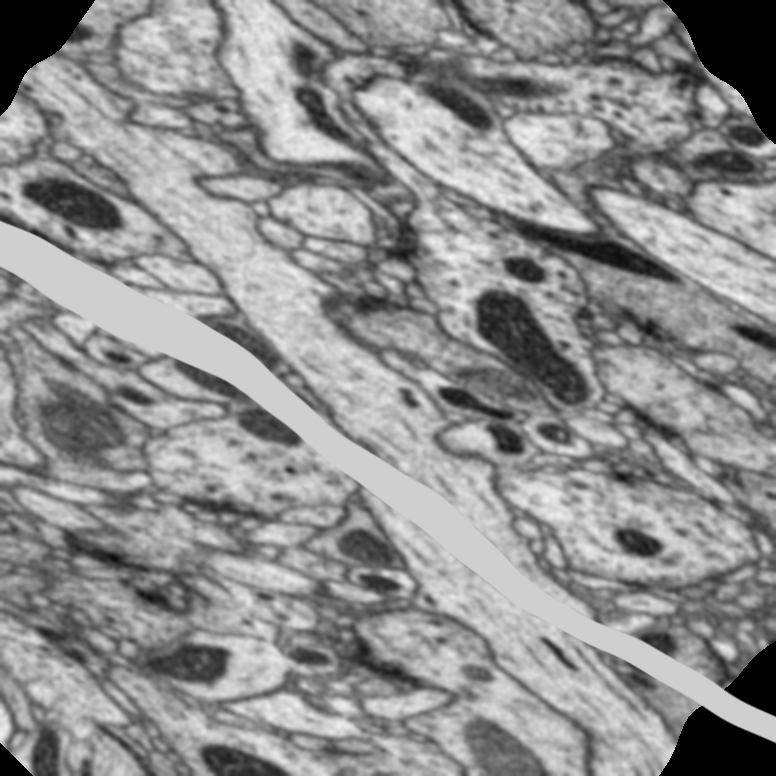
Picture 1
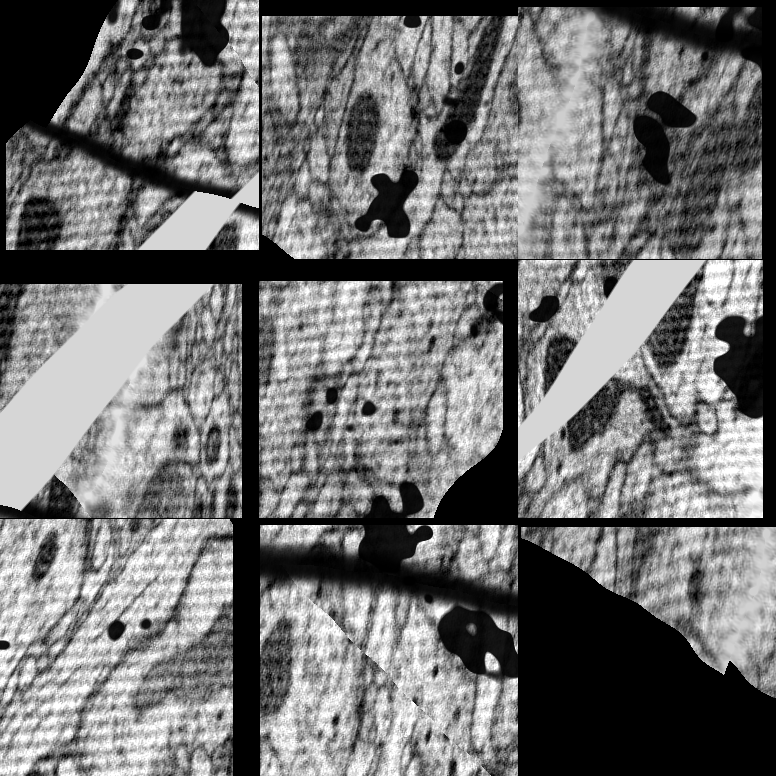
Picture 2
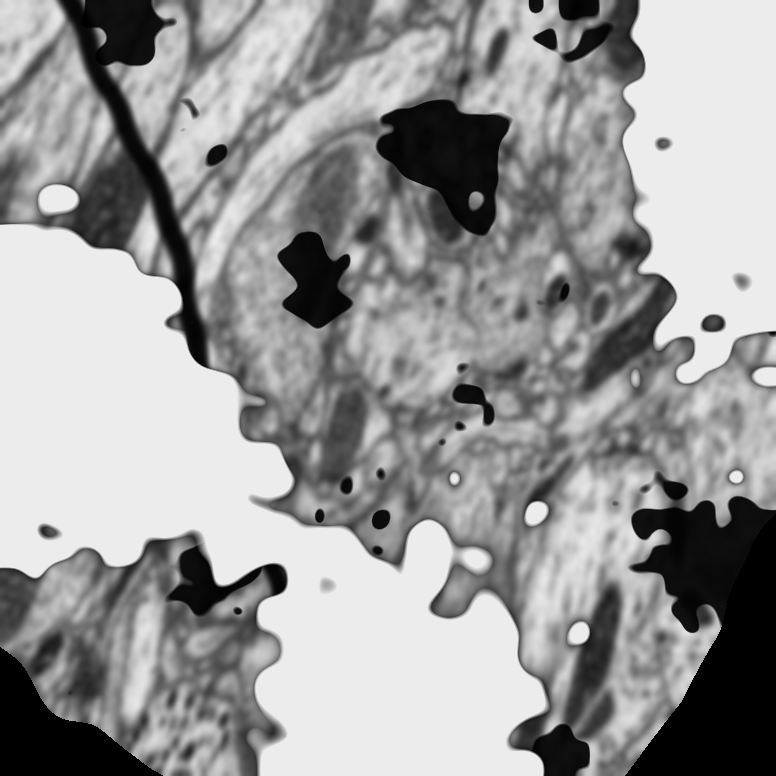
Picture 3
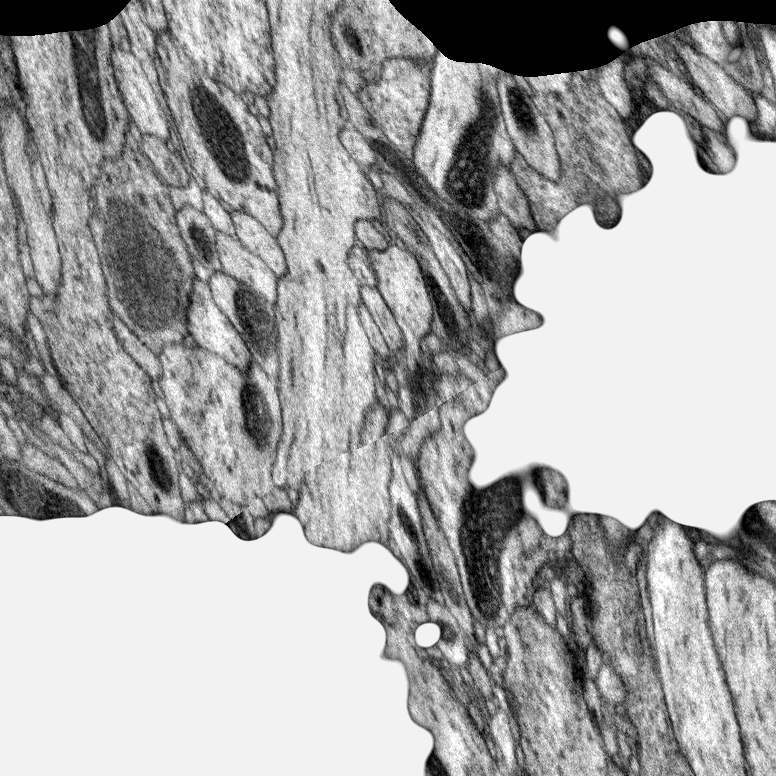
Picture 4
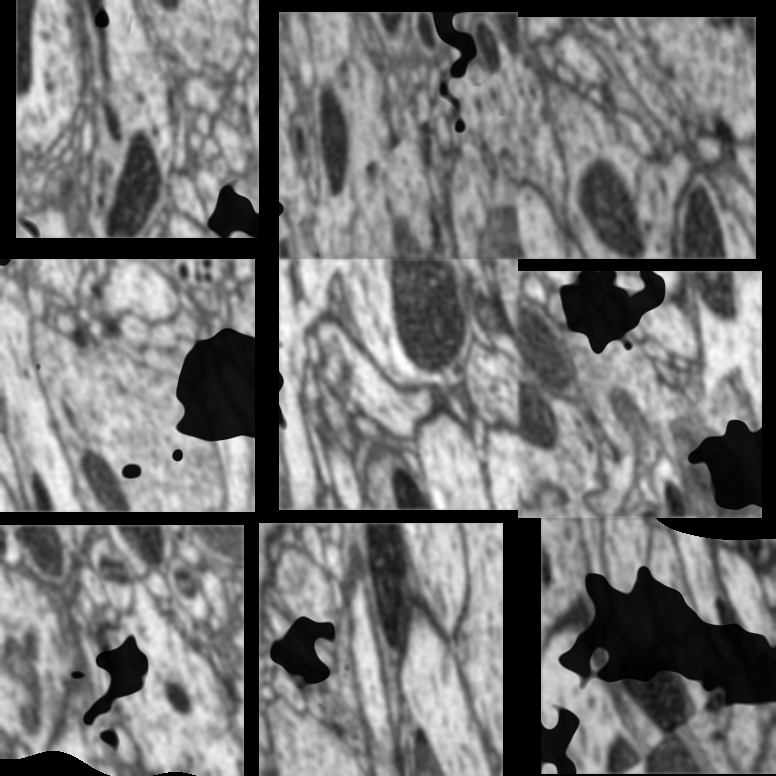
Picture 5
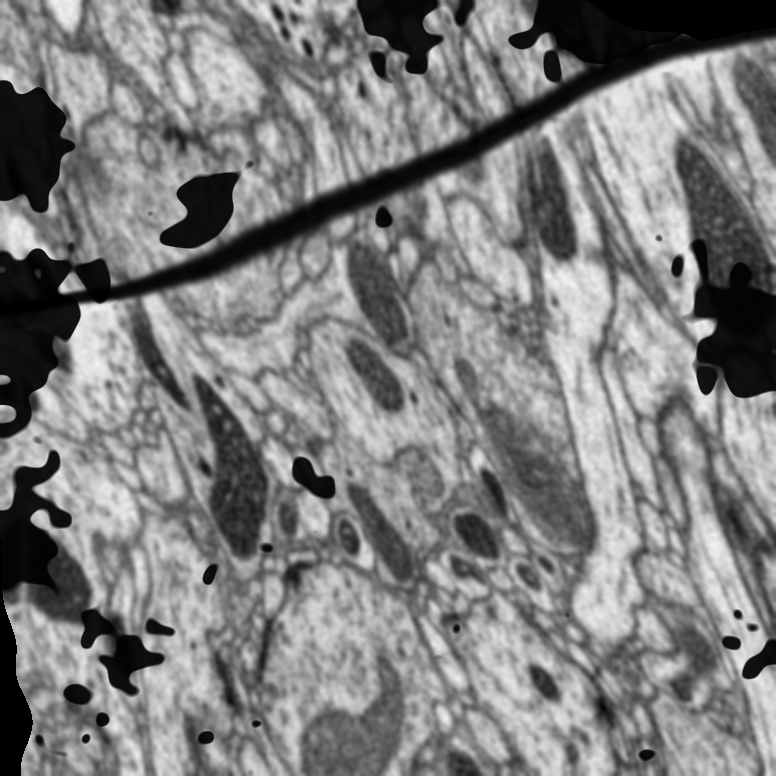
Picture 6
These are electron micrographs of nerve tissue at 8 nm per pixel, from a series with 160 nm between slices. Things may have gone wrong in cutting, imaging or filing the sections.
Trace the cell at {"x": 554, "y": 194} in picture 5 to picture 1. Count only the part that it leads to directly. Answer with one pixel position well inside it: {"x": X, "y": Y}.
{"x": 46, "y": 197}

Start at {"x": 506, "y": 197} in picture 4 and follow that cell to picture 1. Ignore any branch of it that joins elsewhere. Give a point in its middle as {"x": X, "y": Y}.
{"x": 310, "y": 14}

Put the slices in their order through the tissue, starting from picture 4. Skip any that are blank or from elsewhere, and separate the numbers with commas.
4, 1, 2, 5, 6, 3

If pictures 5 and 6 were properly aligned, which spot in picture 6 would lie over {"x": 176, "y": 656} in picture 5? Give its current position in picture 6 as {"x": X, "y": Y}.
{"x": 527, "y": 637}

